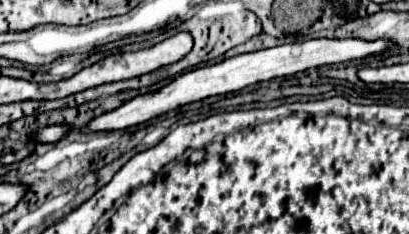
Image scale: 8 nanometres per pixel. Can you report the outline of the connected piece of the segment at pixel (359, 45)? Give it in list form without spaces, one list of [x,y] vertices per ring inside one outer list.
[[[317,38],[317,40],[307,40],[307,42],[293,42],[293,44],[283,44],[283,46],[275,46],[275,48],[267,48],[267,50],[259,50],[259,52],[251,52],[251,54],[239,54],[233,58],[227,58],[223,62],[211,64],[211,66],[203,66],[203,68],[195,68],[189,70],[181,76],[177,76],[173,82],[169,82],[167,86],[163,86],[157,92],[147,92],[141,96],[135,96],[133,100],[129,100],[127,104],[119,106],[117,110],[105,112],[103,116],[93,118],[87,124],[87,130],[91,132],[113,132],[113,130],[123,130],[129,126],[137,126],[137,124],[145,124],[161,114],[167,114],[169,110],[175,110],[183,104],[189,102],[197,102],[209,96],[217,96],[217,94],[229,94],[229,92],[239,92],[241,88],[249,86],[249,84],[257,84],[263,80],[271,80],[271,78],[279,78],[279,76],[291,76],[309,68],[317,68],[317,66],[325,66],[325,64],[339,64],[339,62],[353,62],[353,60],[365,60],[369,56],[379,56],[385,50],[389,50],[393,46],[391,40],[361,40],[361,38]]]

